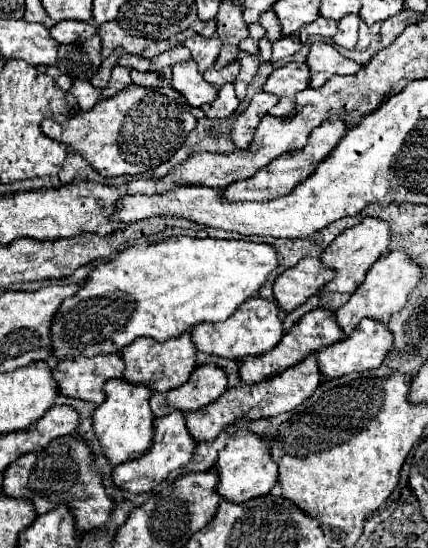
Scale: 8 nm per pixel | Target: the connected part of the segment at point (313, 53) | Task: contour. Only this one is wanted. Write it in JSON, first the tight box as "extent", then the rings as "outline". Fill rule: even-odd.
{"extent":[306,41,360,87],"outline":[[[324,41],[310,45],[306,65],[310,67],[310,87],[322,87],[332,75],[352,75],[360,71],[358,63],[346,59]]]}

